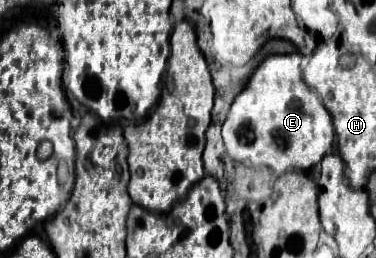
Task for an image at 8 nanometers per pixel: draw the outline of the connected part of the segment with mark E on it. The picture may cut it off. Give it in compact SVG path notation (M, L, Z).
M296 51L292 55L266 55L262 59L244 89L232 101L222 125L226 155L230 159L248 159L254 165L270 167L274 173L284 173L290 169L306 171L332 151L332 119L324 103L320 103L320 97L302 79L310 57Z

